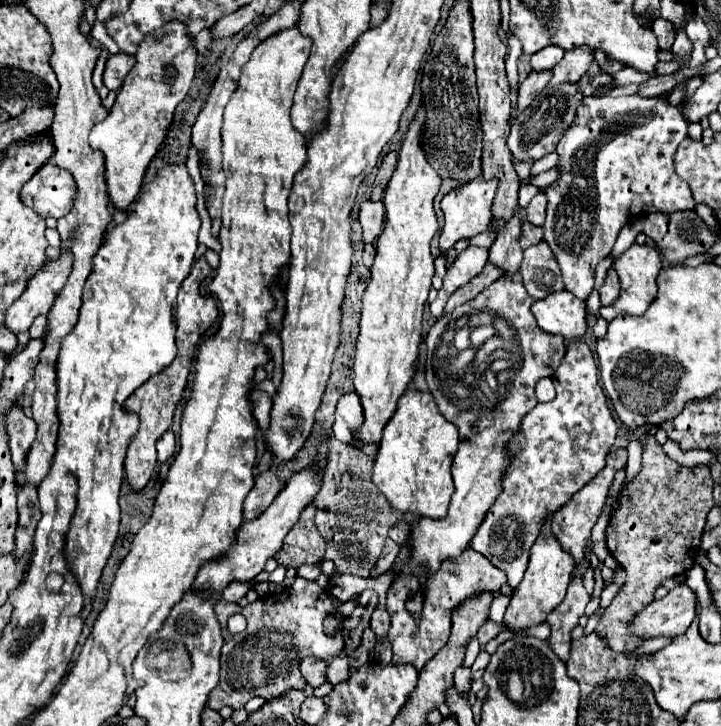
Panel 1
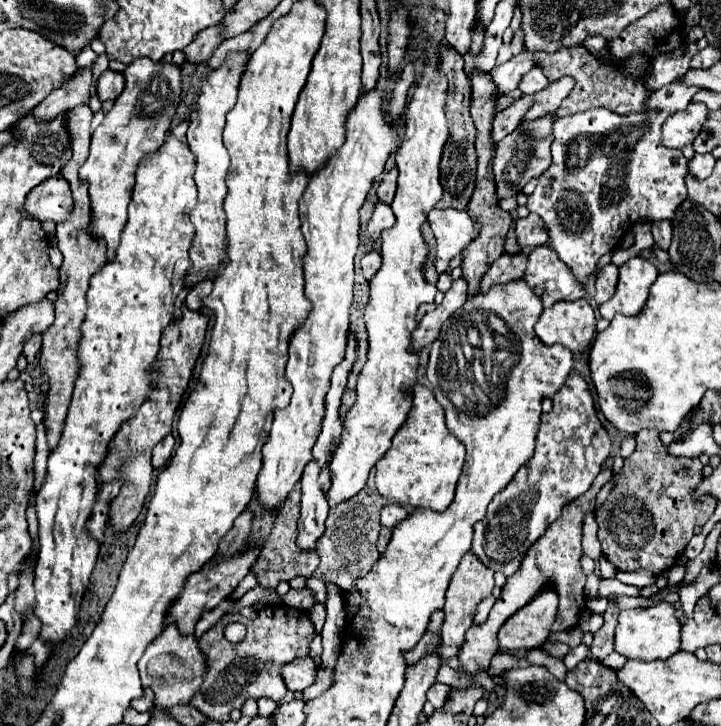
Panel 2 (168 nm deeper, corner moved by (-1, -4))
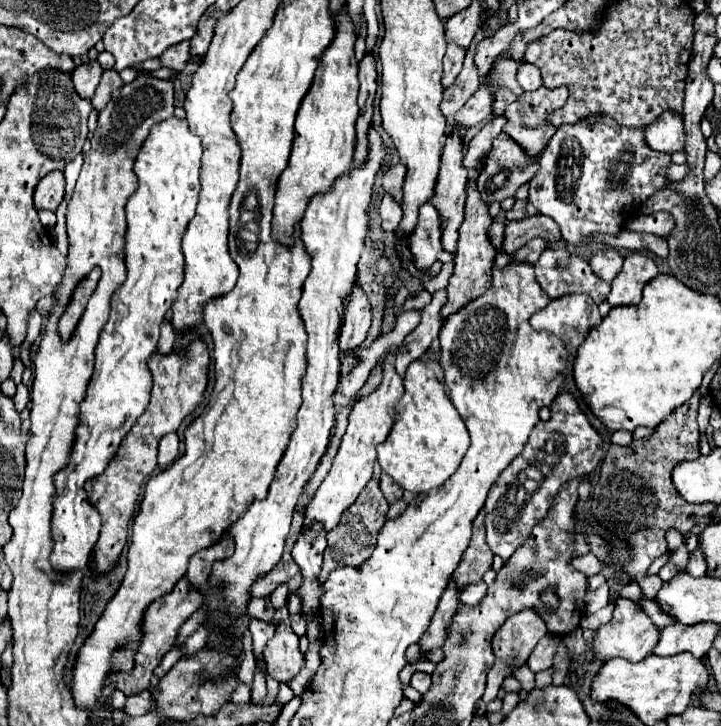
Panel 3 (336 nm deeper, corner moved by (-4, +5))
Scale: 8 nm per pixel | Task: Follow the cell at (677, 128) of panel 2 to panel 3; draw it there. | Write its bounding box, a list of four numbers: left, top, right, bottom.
[645,112,685,152]

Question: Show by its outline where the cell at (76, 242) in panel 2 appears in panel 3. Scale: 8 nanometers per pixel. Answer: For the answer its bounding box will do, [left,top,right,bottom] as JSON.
[57,268,101,342]

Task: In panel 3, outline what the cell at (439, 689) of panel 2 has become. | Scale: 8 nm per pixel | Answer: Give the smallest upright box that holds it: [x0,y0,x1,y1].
[411,672,431,694]

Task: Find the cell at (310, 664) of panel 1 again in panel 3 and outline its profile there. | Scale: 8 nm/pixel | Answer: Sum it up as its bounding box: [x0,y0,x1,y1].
[265,610,305,682]

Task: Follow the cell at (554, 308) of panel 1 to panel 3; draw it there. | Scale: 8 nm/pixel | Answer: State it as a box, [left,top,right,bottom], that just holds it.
[531,294,601,348]

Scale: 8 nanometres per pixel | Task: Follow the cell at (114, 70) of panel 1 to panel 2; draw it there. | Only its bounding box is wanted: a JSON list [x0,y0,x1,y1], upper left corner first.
[96,69,124,101]

